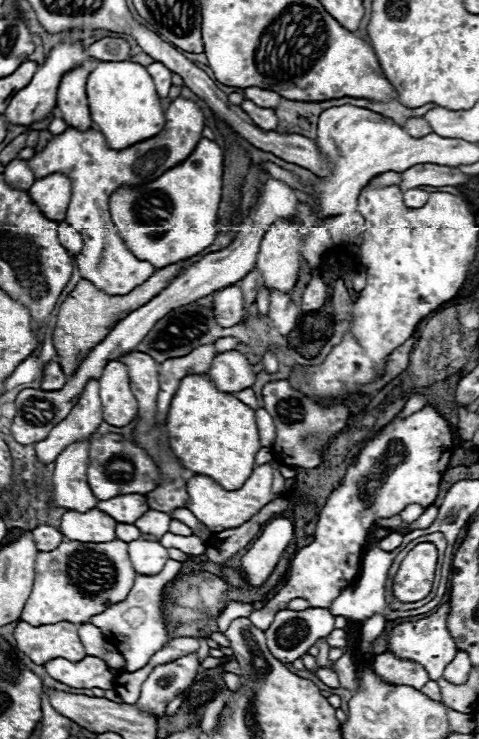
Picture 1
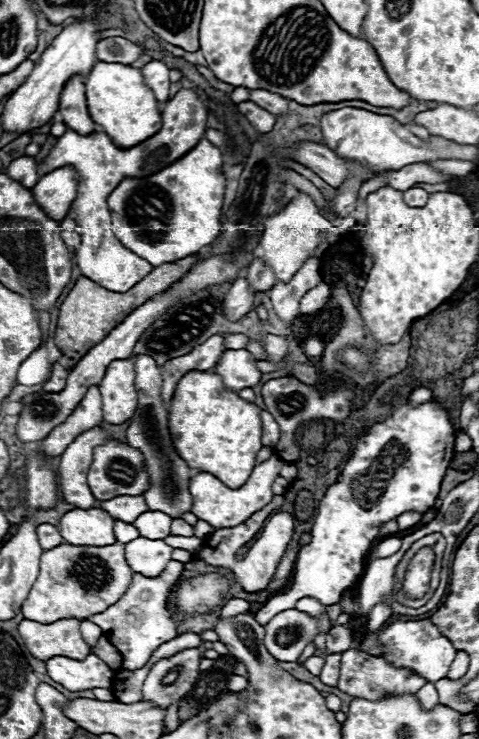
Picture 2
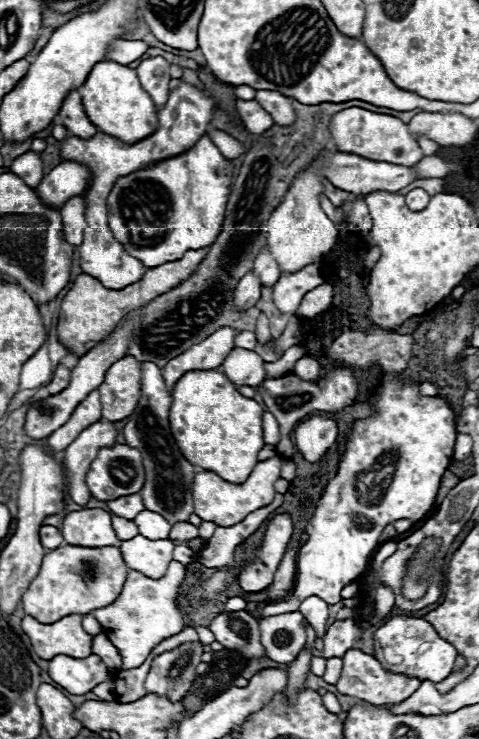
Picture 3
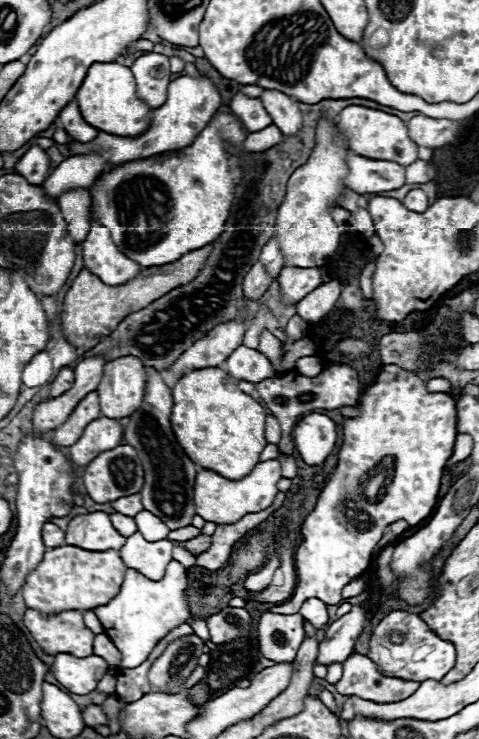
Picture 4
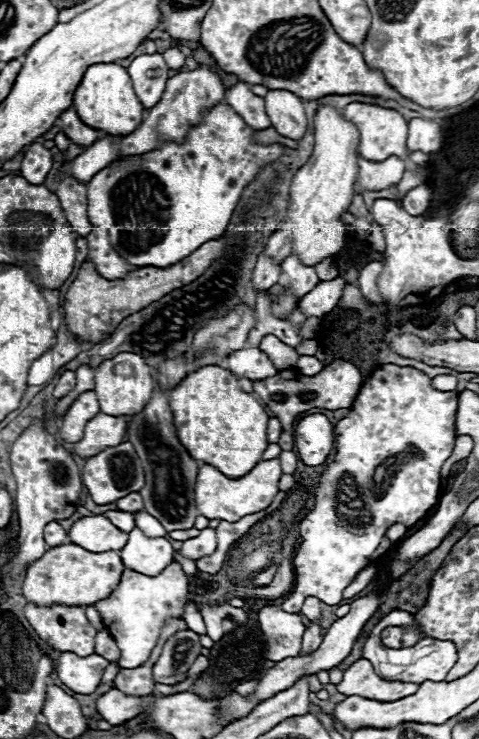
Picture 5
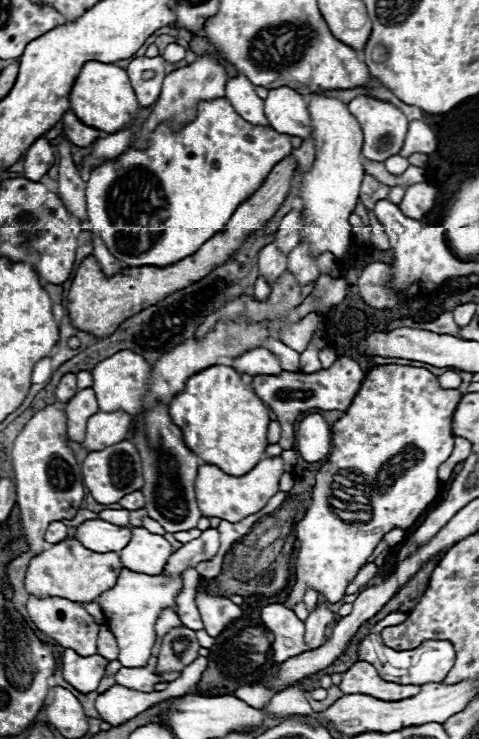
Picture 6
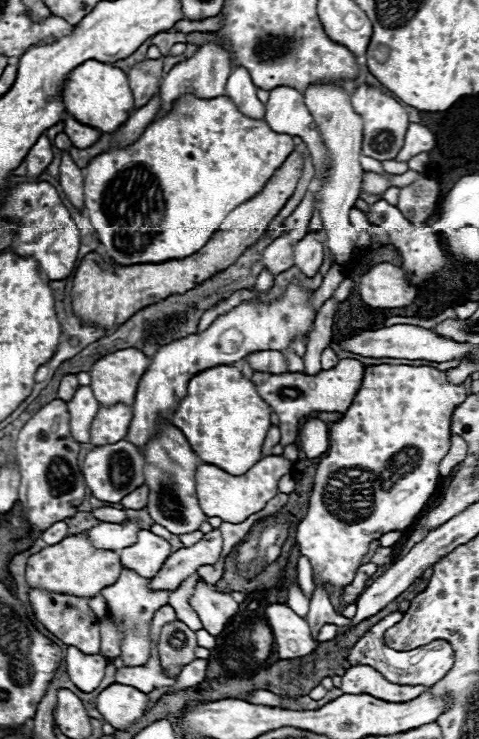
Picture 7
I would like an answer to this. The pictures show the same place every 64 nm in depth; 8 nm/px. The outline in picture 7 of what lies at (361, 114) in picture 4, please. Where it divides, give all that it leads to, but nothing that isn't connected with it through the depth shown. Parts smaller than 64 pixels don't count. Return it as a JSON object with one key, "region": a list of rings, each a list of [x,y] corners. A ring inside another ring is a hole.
{"region":[[[360,84],[356,92],[352,94],[352,106],[364,120],[364,138],[362,138],[362,154],[376,158],[376,160],[392,160],[398,154],[398,148],[402,148],[402,140],[408,128],[408,114],[400,102],[396,102],[392,96],[384,94],[382,90]]]}

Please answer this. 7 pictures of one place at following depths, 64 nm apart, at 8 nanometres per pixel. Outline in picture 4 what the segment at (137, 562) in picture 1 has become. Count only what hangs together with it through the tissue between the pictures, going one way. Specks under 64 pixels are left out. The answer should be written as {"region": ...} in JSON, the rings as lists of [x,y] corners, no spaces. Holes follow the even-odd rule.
{"region":[[[134,532],[120,548],[120,556],[128,568],[134,568],[150,580],[160,580],[166,564],[172,560],[172,550],[174,544],[170,540],[148,542],[140,532]]]}

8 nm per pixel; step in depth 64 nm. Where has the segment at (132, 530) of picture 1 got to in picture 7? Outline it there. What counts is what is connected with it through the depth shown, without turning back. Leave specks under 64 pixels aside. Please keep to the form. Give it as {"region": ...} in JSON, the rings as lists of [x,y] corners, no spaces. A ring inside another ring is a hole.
{"region":[[[112,506],[96,508],[96,510],[92,510],[92,516],[100,522],[122,522],[122,520],[126,520],[126,512],[118,510],[118,508],[112,508]]]}

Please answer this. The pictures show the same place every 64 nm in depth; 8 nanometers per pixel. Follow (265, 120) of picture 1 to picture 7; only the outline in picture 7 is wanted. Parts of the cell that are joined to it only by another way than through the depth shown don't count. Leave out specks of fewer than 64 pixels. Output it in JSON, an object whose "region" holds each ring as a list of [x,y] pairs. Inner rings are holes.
{"region":[[[236,66],[226,84],[226,96],[238,104],[238,110],[250,118],[264,118],[264,104],[256,98],[256,86],[246,68]]]}

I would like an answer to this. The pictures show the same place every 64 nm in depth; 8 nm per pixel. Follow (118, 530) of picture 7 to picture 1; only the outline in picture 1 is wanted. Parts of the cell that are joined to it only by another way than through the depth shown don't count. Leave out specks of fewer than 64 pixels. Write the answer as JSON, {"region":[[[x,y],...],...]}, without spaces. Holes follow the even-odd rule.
{"region":[[[92,508],[88,512],[68,510],[62,516],[60,532],[68,540],[74,540],[74,542],[94,542],[94,544],[102,544],[102,542],[112,542],[116,538],[114,536],[116,524],[118,522],[112,516],[106,516],[98,508]]]}

